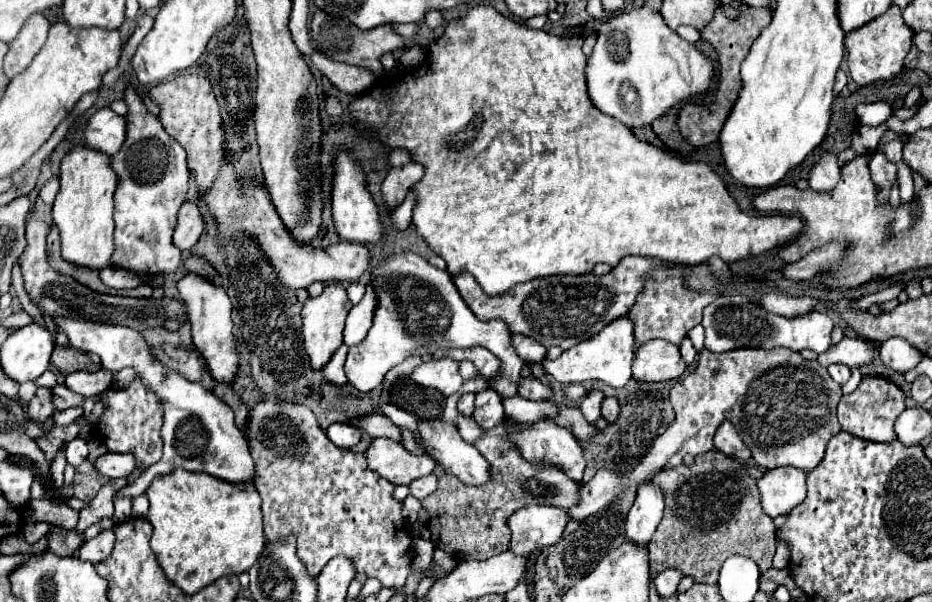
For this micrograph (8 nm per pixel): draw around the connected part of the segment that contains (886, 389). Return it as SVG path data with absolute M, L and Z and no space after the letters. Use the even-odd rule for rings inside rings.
M863 376L855 392L841 396L837 406L837 418L841 424L841 430L871 440L871 442L891 442L897 438L895 434L895 420L905 410L905 392L893 384L885 376Z

